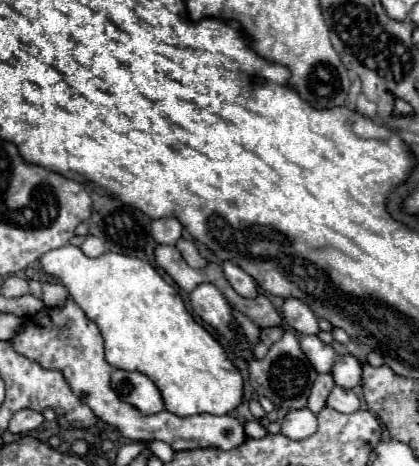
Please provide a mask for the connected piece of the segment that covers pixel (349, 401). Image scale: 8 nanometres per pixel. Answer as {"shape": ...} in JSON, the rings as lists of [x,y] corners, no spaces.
{"shape":[[[338,386],[330,392],[330,398],[326,404],[338,412],[356,412],[360,408],[358,396],[352,390],[344,390]]]}

